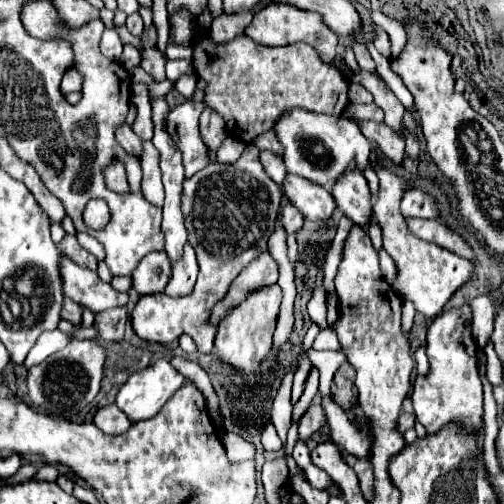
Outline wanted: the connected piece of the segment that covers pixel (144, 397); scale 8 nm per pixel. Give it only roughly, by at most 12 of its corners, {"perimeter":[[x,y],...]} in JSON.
{"perimeter":[[165,358],[135,372],[117,406],[131,422],[153,418],[183,386]]}

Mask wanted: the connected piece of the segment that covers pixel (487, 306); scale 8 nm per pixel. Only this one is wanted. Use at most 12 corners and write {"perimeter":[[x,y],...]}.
{"perimeter":[[493,296],[471,300],[473,338],[479,348],[491,342],[497,316]]}

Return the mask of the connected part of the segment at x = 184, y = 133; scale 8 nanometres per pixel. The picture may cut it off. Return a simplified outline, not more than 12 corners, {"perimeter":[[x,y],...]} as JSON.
{"perimeter":[[203,102],[170,111],[166,130],[183,152],[185,176],[203,170],[209,148],[201,142]]}

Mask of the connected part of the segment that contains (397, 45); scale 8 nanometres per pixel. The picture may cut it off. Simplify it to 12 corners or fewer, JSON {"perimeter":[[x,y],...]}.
{"perimeter":[[368,9],[373,22],[391,40],[391,60],[407,42],[405,30],[392,17]]}

